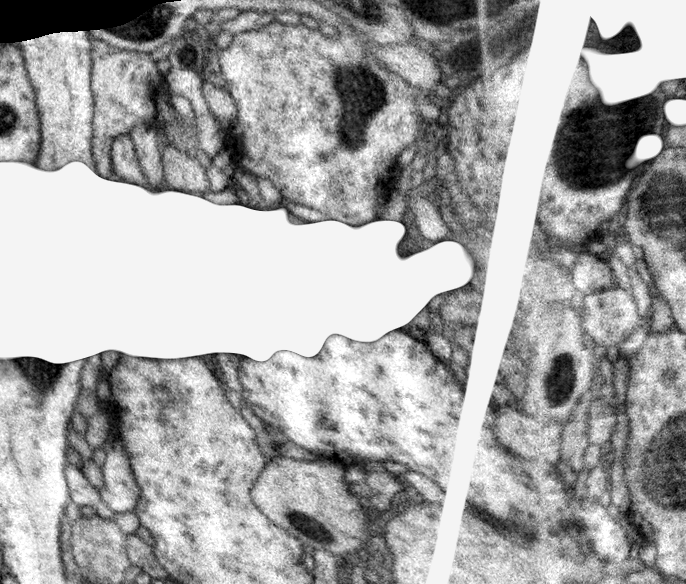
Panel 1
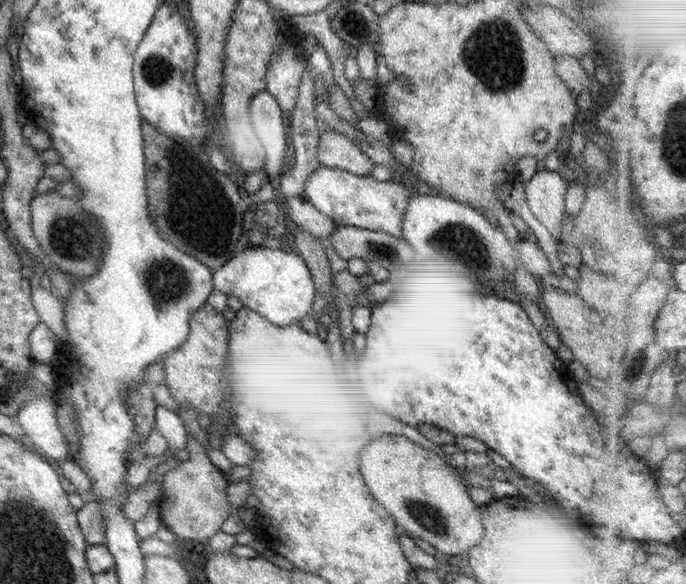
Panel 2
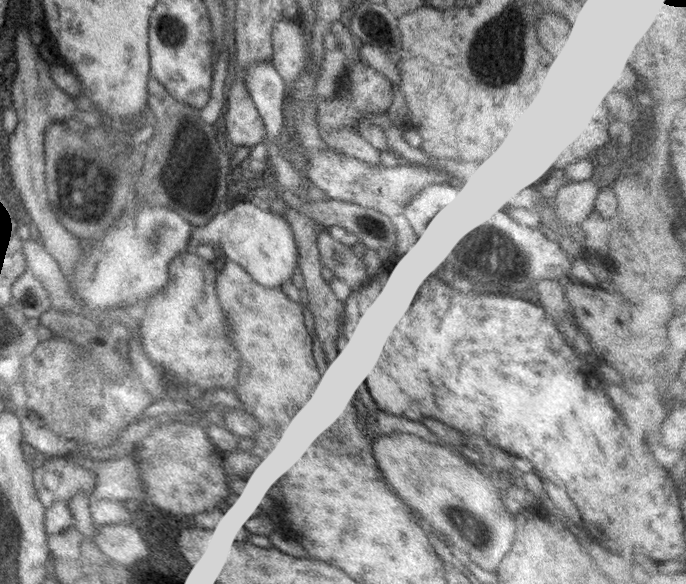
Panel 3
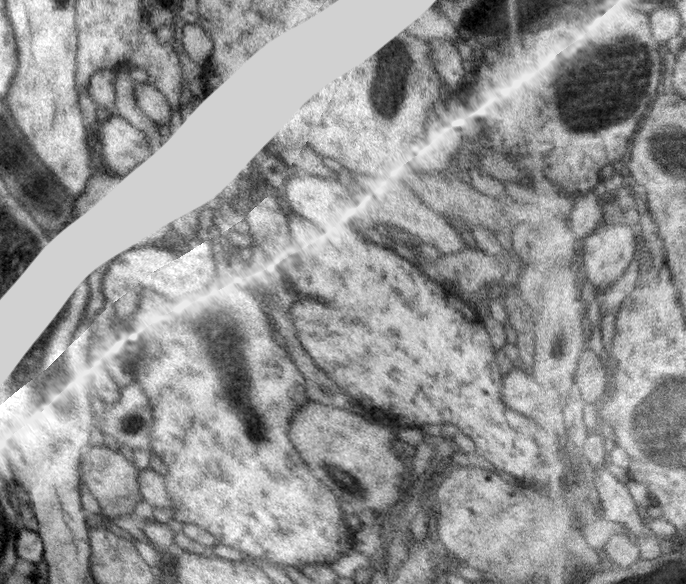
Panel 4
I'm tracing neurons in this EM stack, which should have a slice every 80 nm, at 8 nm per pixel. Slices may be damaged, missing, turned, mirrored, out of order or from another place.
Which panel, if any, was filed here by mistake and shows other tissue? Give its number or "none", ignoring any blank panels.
none

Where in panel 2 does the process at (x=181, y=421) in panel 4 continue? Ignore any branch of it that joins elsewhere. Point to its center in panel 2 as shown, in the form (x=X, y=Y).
(x=314, y=511)

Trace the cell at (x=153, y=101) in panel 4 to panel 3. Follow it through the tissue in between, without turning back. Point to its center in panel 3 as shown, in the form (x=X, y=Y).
(x=344, y=141)

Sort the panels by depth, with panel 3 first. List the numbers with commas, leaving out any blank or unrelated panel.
3, 2, 1, 4

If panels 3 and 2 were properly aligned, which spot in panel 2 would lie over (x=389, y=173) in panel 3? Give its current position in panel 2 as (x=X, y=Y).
(x=390, y=188)

